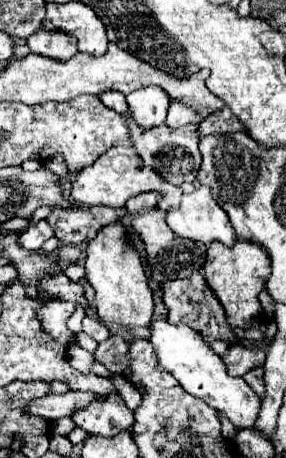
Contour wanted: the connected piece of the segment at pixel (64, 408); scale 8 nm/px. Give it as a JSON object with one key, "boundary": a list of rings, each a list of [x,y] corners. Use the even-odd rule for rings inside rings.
{"boundary":[[[68,391],[64,395],[46,395],[46,397],[30,403],[30,407],[26,407],[26,411],[30,411],[30,415],[42,415],[46,419],[72,417],[78,409],[84,409],[92,401],[98,401],[102,397],[104,395],[84,393],[84,391]]]}

